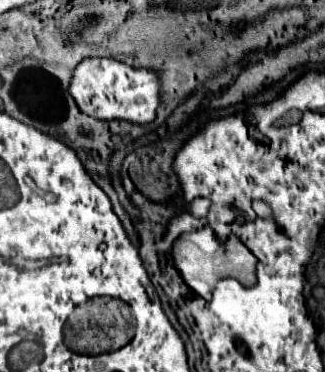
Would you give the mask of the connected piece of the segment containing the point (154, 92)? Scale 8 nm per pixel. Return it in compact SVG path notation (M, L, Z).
M109 58L83 60L73 74L69 92L83 114L97 116L101 120L123 118L135 124L145 124L155 120L155 112L161 102L161 88L157 74L153 74L151 70L137 70Z

